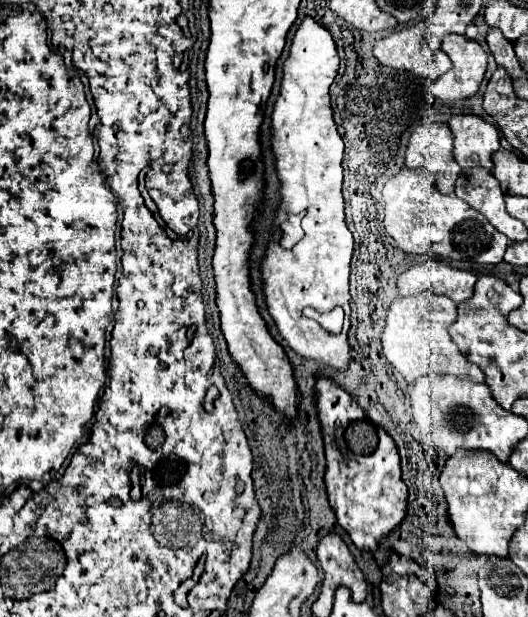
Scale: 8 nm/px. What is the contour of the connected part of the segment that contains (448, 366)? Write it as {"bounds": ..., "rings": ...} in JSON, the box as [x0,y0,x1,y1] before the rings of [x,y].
{"bounds":[382,294,484,382],"rings":[[[418,294],[410,298],[396,298],[388,310],[386,330],[382,334],[384,356],[404,376],[406,382],[416,382],[418,376],[426,374],[454,374],[474,382],[484,382],[482,370],[472,362],[466,362],[458,348],[450,340],[448,326],[456,320],[456,306],[446,296]]]}

